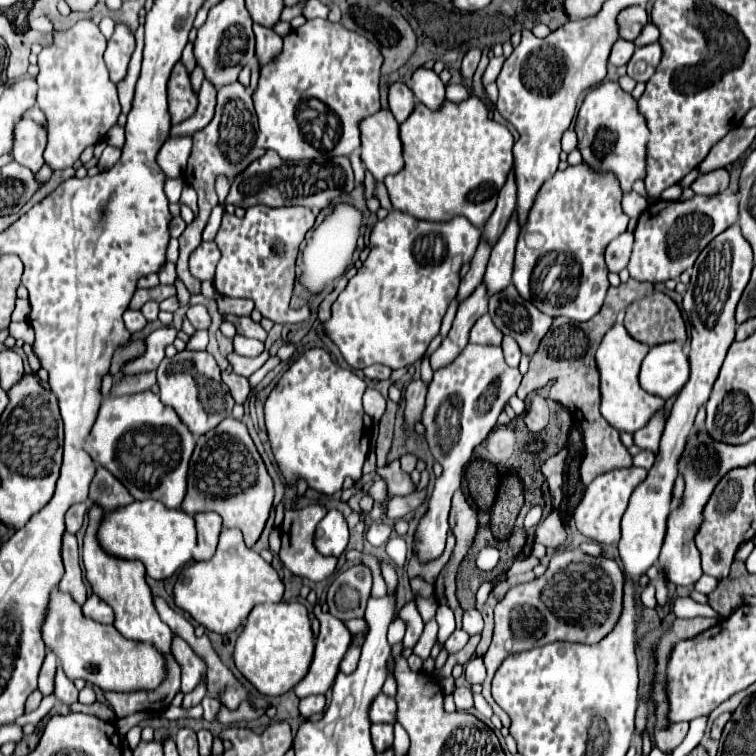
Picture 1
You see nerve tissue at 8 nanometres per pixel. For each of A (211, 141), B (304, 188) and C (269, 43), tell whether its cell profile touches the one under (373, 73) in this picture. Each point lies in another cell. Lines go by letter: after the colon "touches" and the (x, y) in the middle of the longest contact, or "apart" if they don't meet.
A: touches (256, 122)
B: touches (305, 158)
C: touches (276, 55)

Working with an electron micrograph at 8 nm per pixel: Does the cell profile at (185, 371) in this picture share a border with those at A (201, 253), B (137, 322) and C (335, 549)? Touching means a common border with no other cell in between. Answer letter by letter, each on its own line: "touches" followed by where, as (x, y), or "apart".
A: apart
B: apart
C: apart

